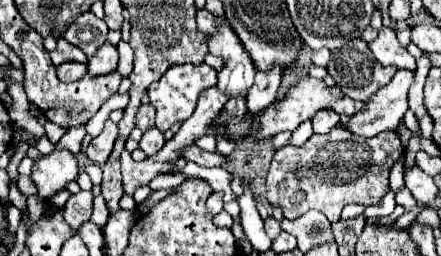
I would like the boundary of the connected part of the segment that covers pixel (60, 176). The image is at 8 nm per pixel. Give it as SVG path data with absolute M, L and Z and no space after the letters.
M53 151L51 155L35 161L33 183L41 201L51 201L53 195L67 189L67 183L77 179L77 161L69 151Z

